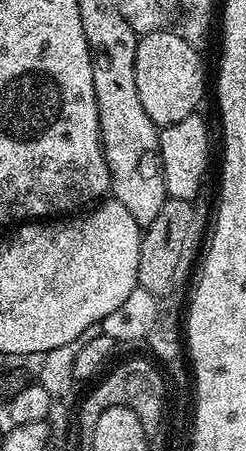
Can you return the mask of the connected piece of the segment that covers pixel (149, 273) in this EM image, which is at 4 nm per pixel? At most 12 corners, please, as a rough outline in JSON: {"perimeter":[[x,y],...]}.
{"perimeter":[[166,199],[144,229],[138,285],[169,298],[203,248],[187,200]]}

